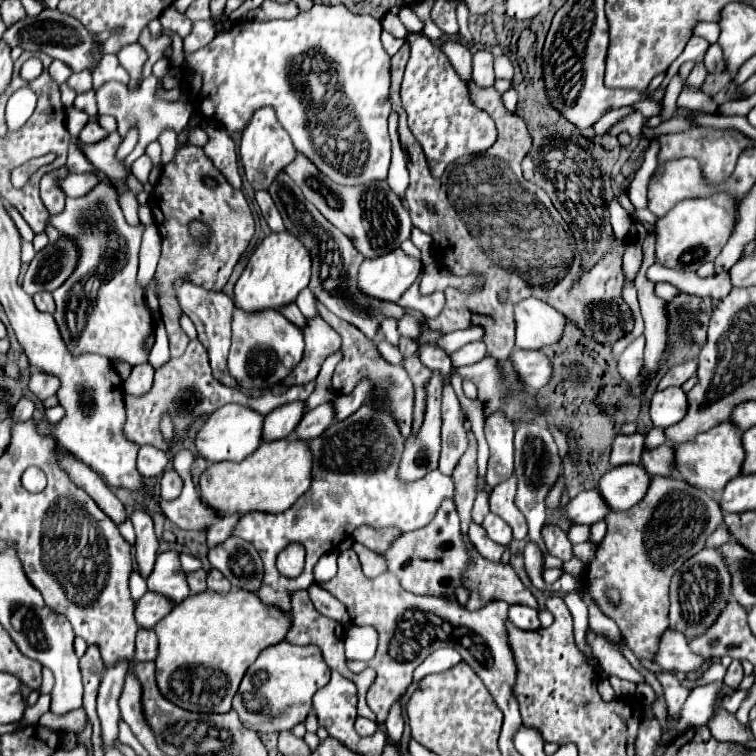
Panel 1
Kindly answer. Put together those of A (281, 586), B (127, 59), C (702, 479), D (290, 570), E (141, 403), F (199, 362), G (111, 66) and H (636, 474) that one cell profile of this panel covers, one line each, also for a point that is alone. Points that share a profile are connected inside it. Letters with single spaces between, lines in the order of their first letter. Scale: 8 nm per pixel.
A
B
C
D
E F
G
H

